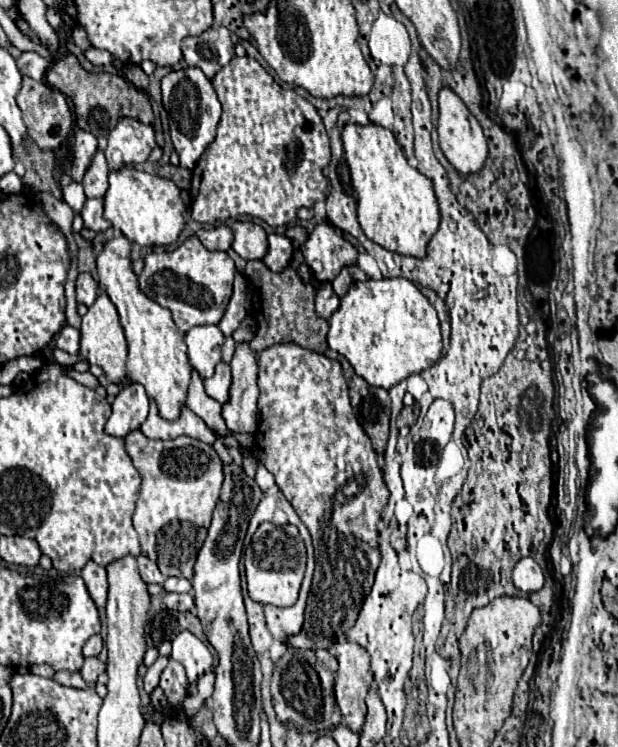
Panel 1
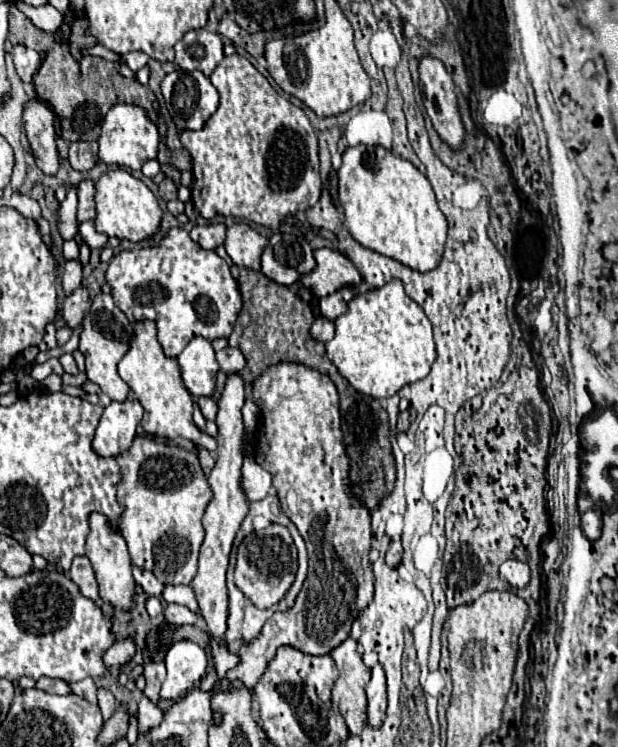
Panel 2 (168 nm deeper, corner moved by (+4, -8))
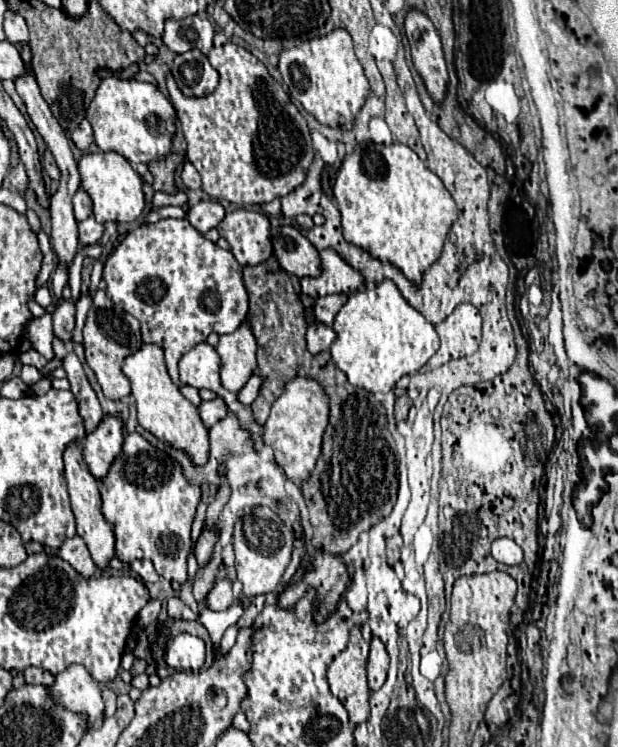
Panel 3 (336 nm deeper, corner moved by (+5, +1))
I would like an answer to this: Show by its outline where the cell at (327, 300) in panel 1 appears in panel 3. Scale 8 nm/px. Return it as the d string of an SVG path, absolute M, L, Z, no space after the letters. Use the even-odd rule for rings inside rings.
M313 322L307 328L307 350L311 354L321 354L321 352L329 350L333 340L335 340L335 332L321 322Z

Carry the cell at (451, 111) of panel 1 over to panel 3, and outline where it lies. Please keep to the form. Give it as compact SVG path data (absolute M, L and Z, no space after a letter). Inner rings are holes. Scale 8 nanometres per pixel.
M411 8L405 14L405 34L409 38L411 56L417 72L423 76L425 86L435 102L441 102L447 90L447 66L443 48L433 22L425 12Z

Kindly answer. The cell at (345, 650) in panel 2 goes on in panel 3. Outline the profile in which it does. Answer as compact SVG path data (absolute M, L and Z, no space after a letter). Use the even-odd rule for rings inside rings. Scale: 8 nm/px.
M355 626L349 634L349 644L347 648L335 656L335 660L329 664L327 668L327 678L329 678L329 686L331 686L331 692L333 696L337 696L341 700L341 704L347 708L349 712L349 722L353 726L361 724L361 722L367 722L369 718L369 696L371 696L371 690L367 686L367 656L369 656L369 644L363 640L361 636L361 630L359 626Z

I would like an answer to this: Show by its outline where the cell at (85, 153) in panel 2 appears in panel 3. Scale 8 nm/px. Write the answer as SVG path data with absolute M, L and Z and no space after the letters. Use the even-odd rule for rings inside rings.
M83 120L73 132L71 132L71 140L77 144L79 150L87 150L91 144L93 144L93 130L91 130L91 124L87 120Z

